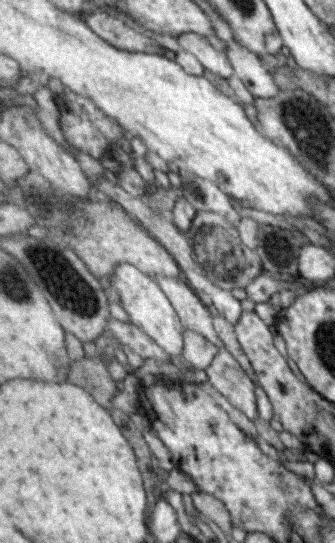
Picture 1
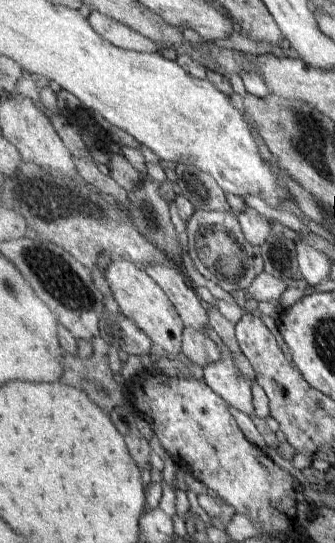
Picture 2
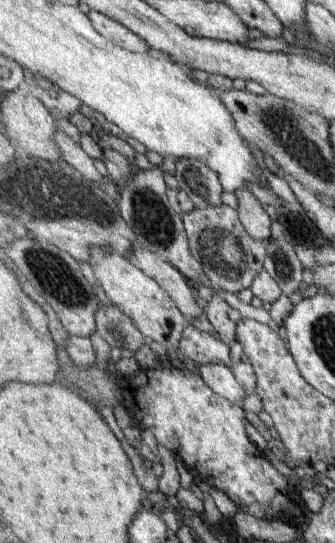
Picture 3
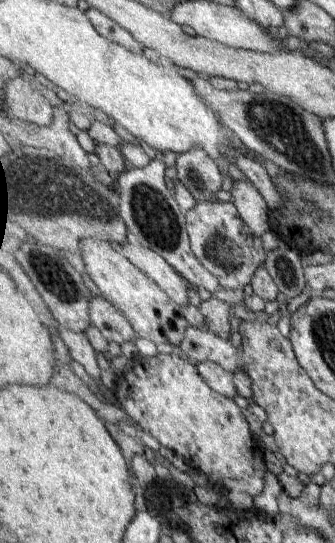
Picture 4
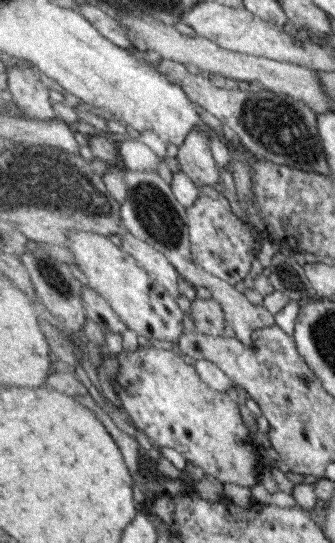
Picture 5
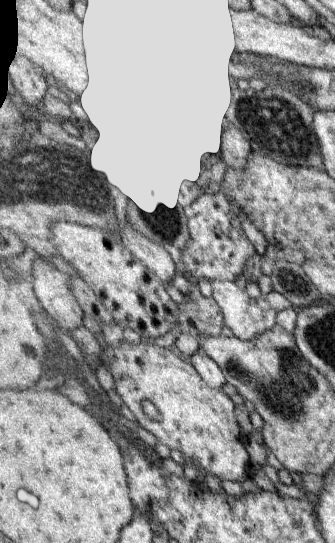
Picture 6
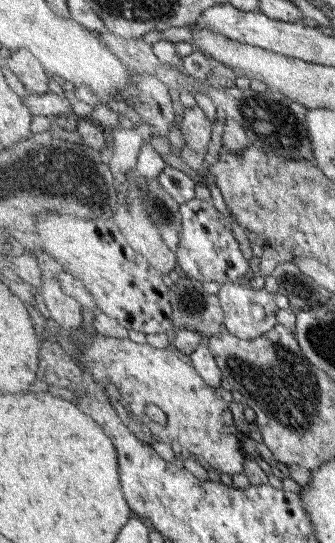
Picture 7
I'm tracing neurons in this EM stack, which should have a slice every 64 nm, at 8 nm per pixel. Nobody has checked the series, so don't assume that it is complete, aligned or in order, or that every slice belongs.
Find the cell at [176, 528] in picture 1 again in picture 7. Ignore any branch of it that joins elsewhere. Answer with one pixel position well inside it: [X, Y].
[135, 542]

